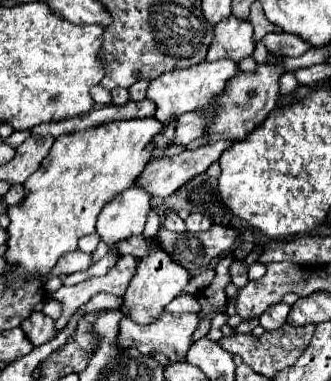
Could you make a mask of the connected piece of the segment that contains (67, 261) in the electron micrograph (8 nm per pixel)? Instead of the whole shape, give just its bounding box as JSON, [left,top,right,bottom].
[43,250,92,280]

